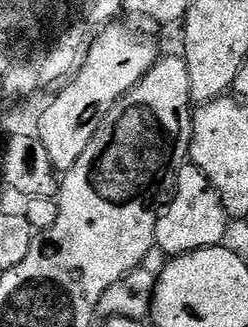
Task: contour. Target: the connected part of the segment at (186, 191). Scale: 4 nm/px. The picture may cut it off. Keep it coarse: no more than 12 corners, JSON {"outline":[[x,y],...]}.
{"outline":[[177,172],[153,239],[166,257],[216,248],[231,224],[207,174]]}

